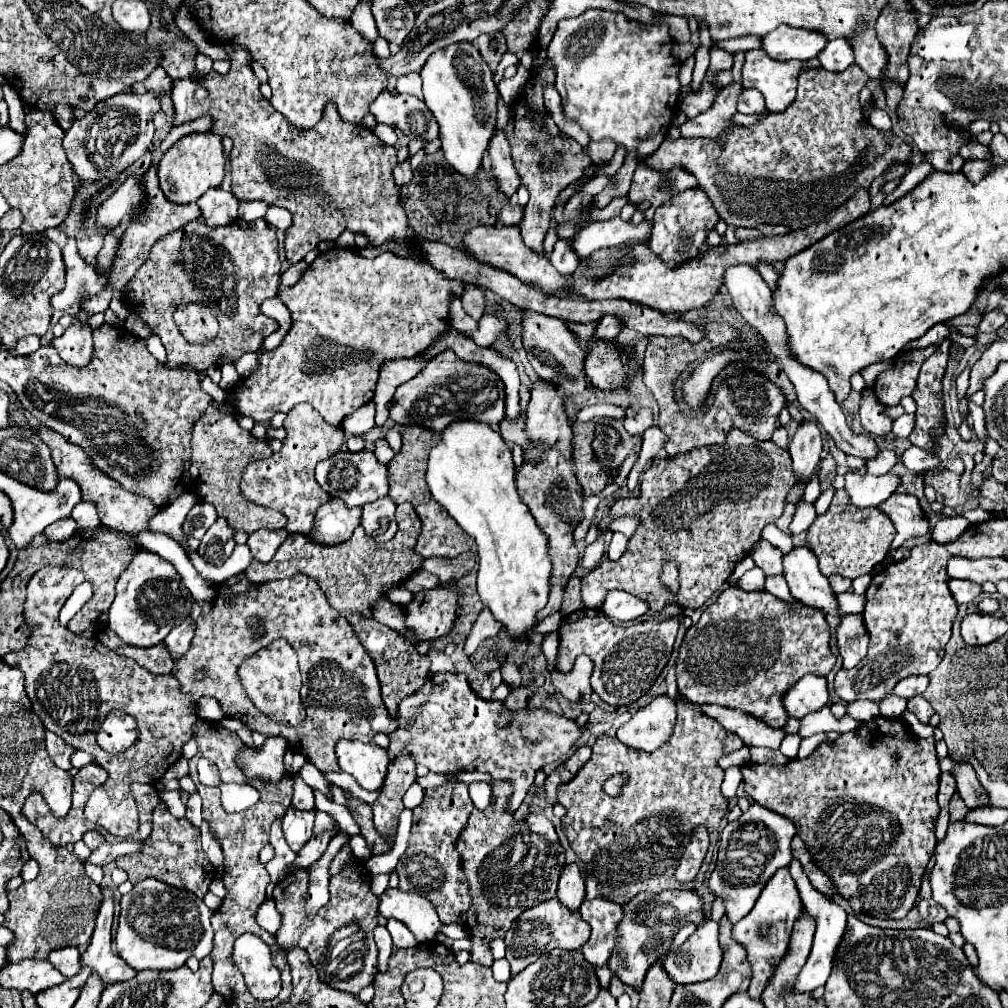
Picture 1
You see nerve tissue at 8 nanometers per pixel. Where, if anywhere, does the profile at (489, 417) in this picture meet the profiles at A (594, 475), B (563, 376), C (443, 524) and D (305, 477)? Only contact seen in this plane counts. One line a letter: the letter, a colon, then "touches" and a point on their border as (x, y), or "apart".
A: apart
B: apart
C: touches (423, 426)
D: apart

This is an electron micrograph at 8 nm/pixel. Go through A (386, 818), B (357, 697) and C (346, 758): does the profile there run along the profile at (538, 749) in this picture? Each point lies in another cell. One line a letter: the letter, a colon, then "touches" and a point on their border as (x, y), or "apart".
A: touches (405, 754)
B: touches (396, 725)
C: touches (387, 754)

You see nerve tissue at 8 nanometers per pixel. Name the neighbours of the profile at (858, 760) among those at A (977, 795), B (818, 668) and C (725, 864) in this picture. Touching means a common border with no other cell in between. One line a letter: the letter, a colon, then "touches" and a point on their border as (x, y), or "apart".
A: touches (940, 766)
B: apart
C: touches (777, 814)

